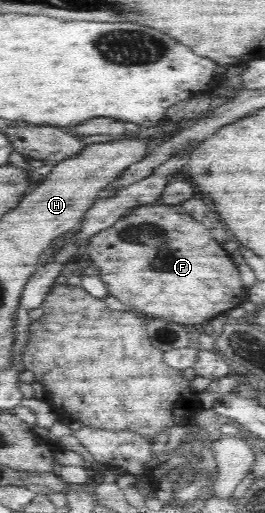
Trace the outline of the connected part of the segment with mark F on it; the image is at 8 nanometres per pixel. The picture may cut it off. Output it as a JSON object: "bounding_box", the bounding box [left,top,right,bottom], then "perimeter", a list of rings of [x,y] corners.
{"bounding_box":[85,203,248,328],"perimeter":[[[156,203],[139,205],[127,211],[108,229],[99,231],[96,235],[89,237],[85,244],[86,257],[92,261],[94,267],[98,267],[100,270],[99,276],[108,289],[108,295],[120,299],[122,303],[126,305],[128,311],[140,315],[140,317],[148,317],[148,315],[150,315],[150,317],[161,317],[162,319],[173,321],[174,323],[180,323],[187,328],[192,328],[192,326],[198,323],[216,320],[220,315],[228,311],[228,309],[238,307],[248,297],[247,287],[244,286],[244,282],[240,279],[237,265],[228,257],[230,254],[222,249],[223,245],[214,238],[214,234],[206,226],[196,221],[189,213],[184,212],[178,204],[165,205]]]}

